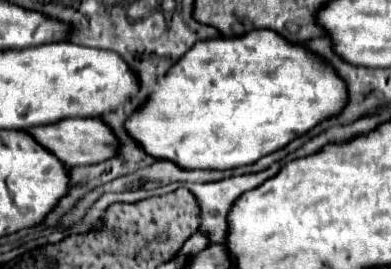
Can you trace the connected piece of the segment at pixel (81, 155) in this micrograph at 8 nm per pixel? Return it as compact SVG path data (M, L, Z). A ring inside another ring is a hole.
M61 119L61 123L53 123L49 127L29 127L27 133L67 167L101 163L113 157L117 147L113 131L99 119Z

